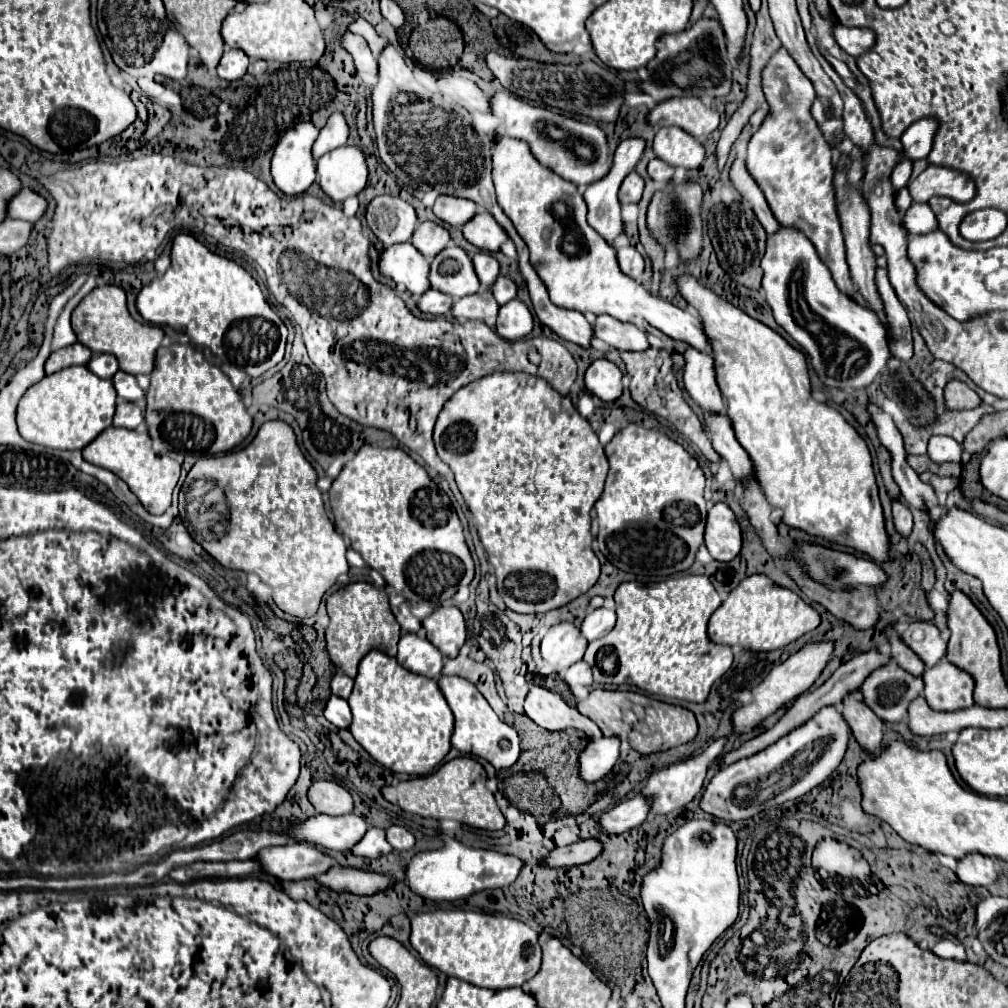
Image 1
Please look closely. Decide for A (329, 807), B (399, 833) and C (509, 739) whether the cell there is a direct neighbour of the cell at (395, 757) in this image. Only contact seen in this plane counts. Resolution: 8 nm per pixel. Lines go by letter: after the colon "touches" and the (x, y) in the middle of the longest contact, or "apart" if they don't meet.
A: apart
B: apart
C: touches (449, 708)

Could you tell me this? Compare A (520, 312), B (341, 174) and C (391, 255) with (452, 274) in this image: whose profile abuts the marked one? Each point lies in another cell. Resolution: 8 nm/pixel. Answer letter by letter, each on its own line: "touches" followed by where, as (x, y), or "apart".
A: apart
B: apart
C: touches (428, 274)

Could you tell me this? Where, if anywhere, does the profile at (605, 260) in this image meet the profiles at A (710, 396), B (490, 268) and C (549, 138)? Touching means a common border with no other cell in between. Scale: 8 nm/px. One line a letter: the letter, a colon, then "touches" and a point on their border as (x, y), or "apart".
A: touches (698, 349)
B: apart
C: touches (544, 164)

